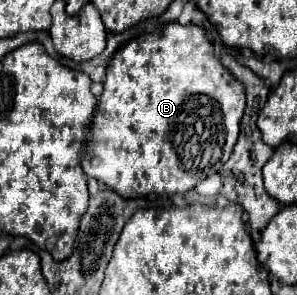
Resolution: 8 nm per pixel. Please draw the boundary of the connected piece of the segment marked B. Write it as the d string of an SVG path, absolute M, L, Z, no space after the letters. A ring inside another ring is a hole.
M168 22L168 24L164 24L162 30L143 34L141 37L131 39L122 45L122 48L114 54L114 60L110 60L110 64L106 68L104 92L98 98L96 112L94 112L90 126L88 126L88 132L86 132L82 170L90 178L96 178L98 182L106 184L108 188L112 188L114 192L118 192L124 198L138 198L138 196L146 196L150 192L168 194L168 196L170 194L184 194L184 192L192 190L200 180L216 174L222 168L222 164L226 164L226 160L230 158L232 148L238 140L240 118L244 114L244 104L246 104L246 88L242 88L242 84L238 84L238 80L234 80L234 76L230 76L230 72L214 58L212 50L214 48L208 42L208 38L200 26L194 26L194 24L182 26L178 22Z

